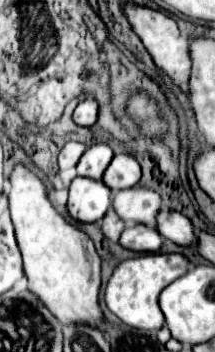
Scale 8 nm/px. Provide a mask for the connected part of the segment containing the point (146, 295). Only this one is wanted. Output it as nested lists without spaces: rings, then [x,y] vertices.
[[[143,254],[137,258],[123,260],[111,274],[105,288],[107,308],[127,326],[141,330],[159,330],[165,324],[165,318],[159,310],[157,298],[159,292],[171,284],[175,278],[187,272],[187,258],[181,254]]]

